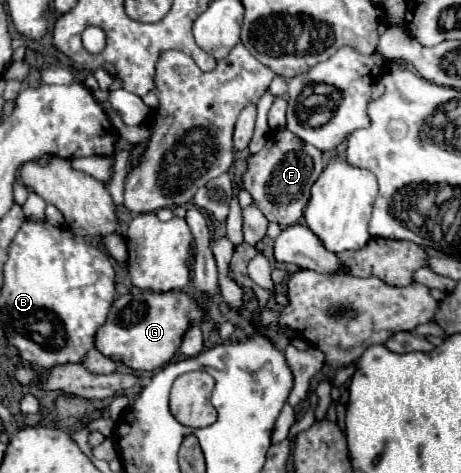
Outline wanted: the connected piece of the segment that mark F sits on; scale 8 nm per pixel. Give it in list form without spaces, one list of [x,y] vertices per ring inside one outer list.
[[[290,130],[270,132],[266,144],[260,152],[250,154],[246,160],[246,172],[242,176],[242,188],[250,192],[254,206],[270,220],[278,222],[282,228],[294,226],[310,200],[310,188],[324,170],[322,152],[312,144],[302,142]]]

